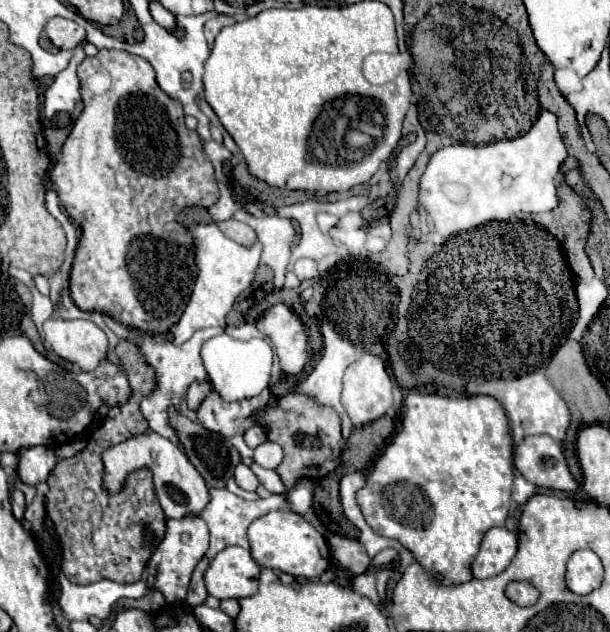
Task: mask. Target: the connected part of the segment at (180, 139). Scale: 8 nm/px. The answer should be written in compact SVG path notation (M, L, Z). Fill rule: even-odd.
M104 49L80 63L78 79L84 109L62 147L60 161L50 173L60 203L82 227L82 239L72 263L70 295L80 309L106 313L148 335L164 333L184 313L198 277L194 237L176 217L184 205L214 205L218 201L214 167L202 149L198 133L184 125L180 103L160 91L146 59ZM174 119L180 119L180 127L174 127Z

